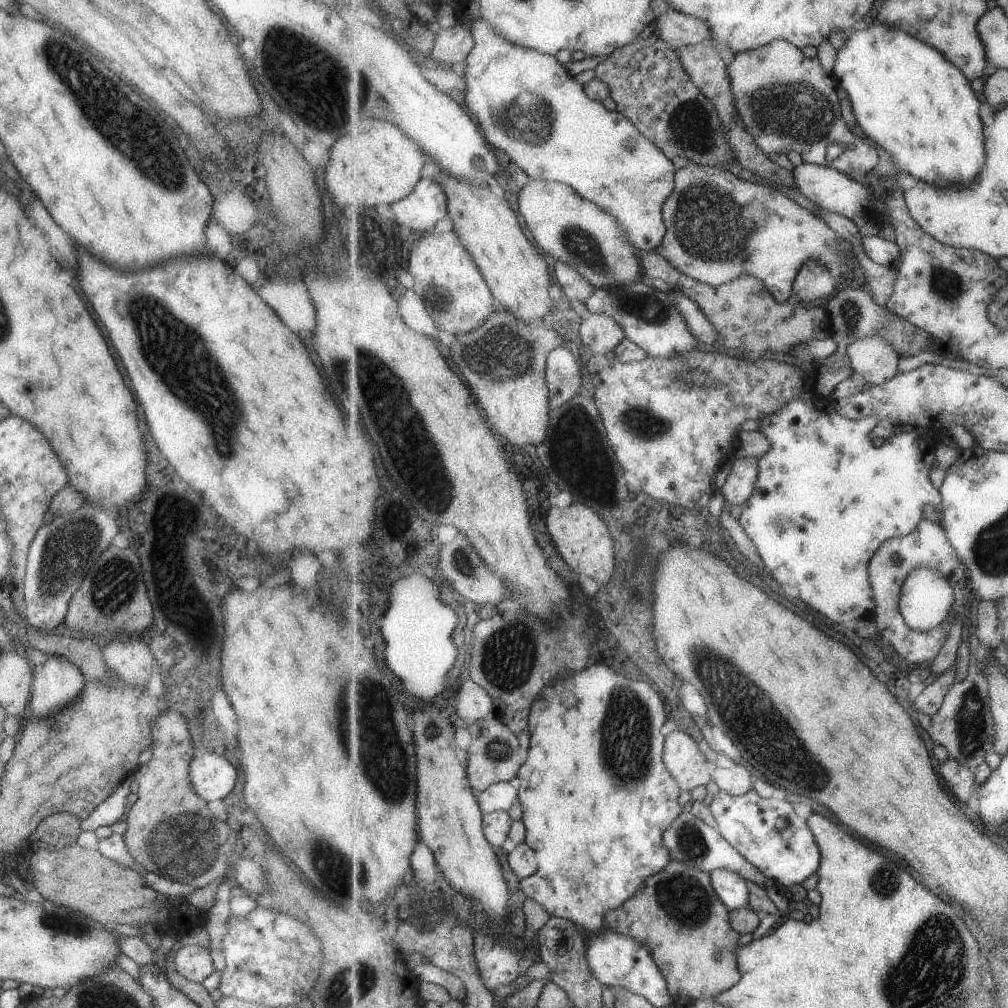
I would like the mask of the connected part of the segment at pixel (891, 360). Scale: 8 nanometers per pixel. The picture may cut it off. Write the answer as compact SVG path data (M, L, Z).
M879 335L854 342L847 352L854 372L861 374L868 384L883 384L899 372L901 356L890 341Z

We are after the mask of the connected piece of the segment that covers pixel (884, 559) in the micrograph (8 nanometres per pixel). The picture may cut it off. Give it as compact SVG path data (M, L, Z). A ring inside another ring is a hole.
M925 519L917 526L915 532L889 539L889 542L885 542L885 546L881 546L881 550L877 550L877 554L873 556L869 574L871 574L873 596L877 604L872 615L879 628L879 633L901 657L907 660L908 664L921 666L935 660L947 640L947 634L953 621L963 622L971 611L965 608L967 606L965 598L969 593L967 568L947 537L946 528L941 522L935 523ZM915 568L933 568L941 576L947 576L949 582L953 584L955 602L951 607L954 610L952 617L927 632L913 630L913 627L905 622L905 618L901 614L901 606L899 606L901 588L903 588L907 576L911 574L911 570L915 570Z

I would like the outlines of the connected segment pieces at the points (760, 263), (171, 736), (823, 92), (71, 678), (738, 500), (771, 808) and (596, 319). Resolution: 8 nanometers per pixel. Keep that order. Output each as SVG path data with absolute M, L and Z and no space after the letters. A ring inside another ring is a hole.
M688 163L679 169L676 172L676 189L669 202L664 204L664 217L668 233L655 250L663 254L679 272L696 281L719 286L747 274L765 282L765 286L776 293L776 299L785 302L794 297L794 281L805 262L813 260L825 264L827 268L833 264L839 269L840 277L845 276L854 279L856 284L862 284L862 270L853 255L852 245L842 239L837 230L831 230L819 216L799 206L778 189L743 180L715 166Z
M170 709L161 712L153 722L151 722L151 758L145 764L138 765L133 770L133 778L137 781L137 799L126 812L126 829L122 834L127 852L131 854L133 860L138 862L145 872L159 872L159 868L151 862L147 854L147 838L163 818L177 816L177 814L201 814L203 818L209 818L207 802L199 798L189 784L189 761L193 752L193 742L187 730L185 718Z
M776 39L757 50L747 50L736 54L728 66L729 76L732 79L733 94L736 95L739 116L745 122L746 128L753 134L756 142L767 155L787 153L795 150L802 154L804 162L837 168L845 174L853 172L871 172L879 164L879 150L877 142L872 138L860 138L853 135L846 122L838 94L841 87L839 80L832 72L825 70L819 58L809 58L803 54L792 42ZM832 142L841 144L843 152L832 161L827 160L827 146Z
M48 656L41 666L35 666L29 699L31 720L35 716L49 718L49 716L55 716L59 710L65 710L81 694L81 690L86 683L83 678L84 676L79 668L75 664L71 664L67 658L61 658L61 656Z
M759 457L736 458L720 493L732 505L742 506L753 496L759 474Z
M750 790L742 795L733 795L721 791L716 794L710 804L711 812L717 820L718 830L739 852L754 864L778 886L785 889L789 886L801 884L811 874L818 872L821 866L821 849L807 820L799 817L793 804L785 799L763 798L755 790Z
M585 314L579 329L582 343L591 348L596 356L603 357L626 339L625 328L621 322L609 314Z

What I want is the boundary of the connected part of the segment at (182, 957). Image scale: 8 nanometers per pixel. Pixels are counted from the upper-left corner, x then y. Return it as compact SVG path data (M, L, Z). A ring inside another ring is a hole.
M183 945L176 950L173 962L175 970L193 983L201 983L214 971L208 949L199 945Z

